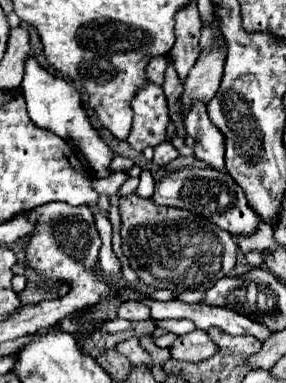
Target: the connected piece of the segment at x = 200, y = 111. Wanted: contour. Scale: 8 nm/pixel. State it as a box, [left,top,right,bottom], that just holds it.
[184,104,224,172]

